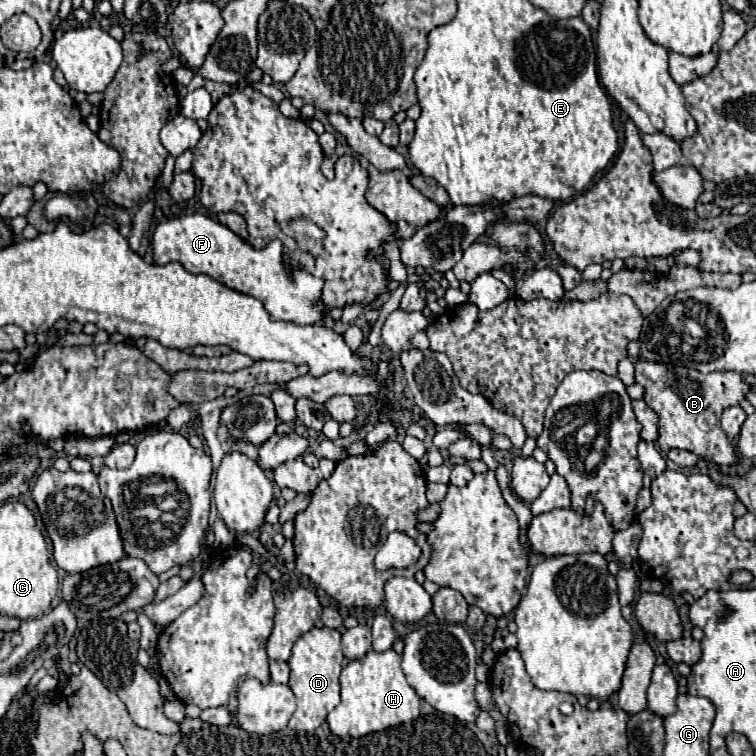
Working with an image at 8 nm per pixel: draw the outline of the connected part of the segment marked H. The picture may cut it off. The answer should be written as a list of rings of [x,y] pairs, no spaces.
[[[393,649],[387,653],[369,651],[363,659],[351,661],[339,677],[341,703],[327,715],[327,725],[337,737],[365,737],[419,717],[421,699],[415,689],[407,683],[401,671],[401,655]]]

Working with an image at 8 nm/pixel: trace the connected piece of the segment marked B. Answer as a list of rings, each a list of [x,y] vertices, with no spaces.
[[[639,359],[635,363],[635,377],[637,383],[645,387],[645,403],[659,415],[659,447],[663,453],[673,447],[683,447],[717,465],[731,465],[737,461],[735,449],[731,441],[727,441],[719,421],[723,409],[741,403],[751,391],[749,383],[739,373],[713,371],[705,375],[697,369]]]

